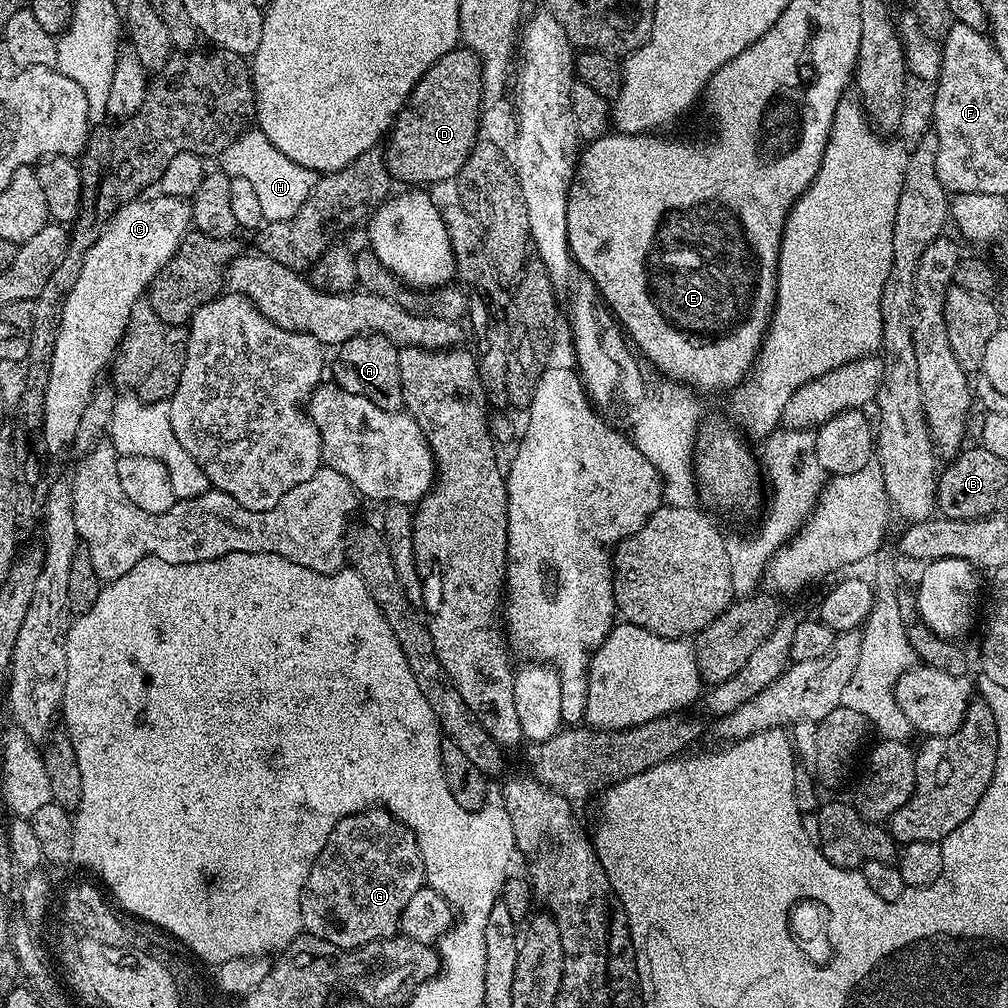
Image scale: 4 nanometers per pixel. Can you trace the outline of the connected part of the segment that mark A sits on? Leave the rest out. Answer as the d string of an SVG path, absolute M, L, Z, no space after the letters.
M371 332L365 336L355 336L350 338L344 344L335 349L336 361L331 361L330 372L333 372L334 383L342 390L350 394L358 394L362 398L370 398L374 406L382 406L382 410L399 412L403 409L404 399L402 398L402 370L398 370L398 358L400 357L400 348L391 344L386 338Z

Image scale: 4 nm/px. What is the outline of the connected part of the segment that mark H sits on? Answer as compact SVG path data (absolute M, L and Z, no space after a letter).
M259 130L241 132L240 137L219 157L218 163L227 176L246 178L251 183L259 205L262 206L264 220L268 222L289 220L291 216L298 214L318 179L317 173L286 158L286 154L275 148L266 138L266 134Z

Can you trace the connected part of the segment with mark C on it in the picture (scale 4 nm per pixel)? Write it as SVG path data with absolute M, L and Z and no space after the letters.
M156 194L153 200L144 199L137 198L122 206L113 214L112 219L103 225L104 233L101 231L97 235L94 246L90 246L90 250L84 255L78 270L78 282L74 282L74 290L70 290L66 306L62 306L62 326L58 326L58 338L54 340L54 358L50 364L52 381L48 390L46 447L49 457L73 447L69 436L72 436L76 420L82 418L98 388L98 375L95 372L108 353L119 348L124 331L128 328L133 306L141 303L152 279L160 273L162 266L166 266L166 262L172 260L182 238L190 230L192 206L185 197Z

